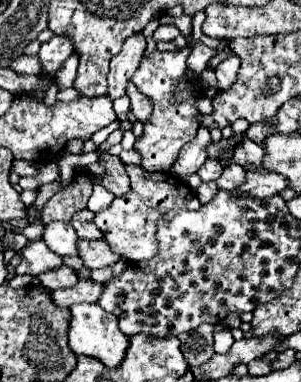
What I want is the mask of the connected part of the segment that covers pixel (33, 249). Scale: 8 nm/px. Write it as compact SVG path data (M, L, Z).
M43 239L35 241L35 243L27 243L21 249L23 261L17 267L17 273L29 273L31 277L37 277L39 273L47 273L47 269L57 269L63 263L63 257L59 257L57 253L51 253L51 249L45 245Z

